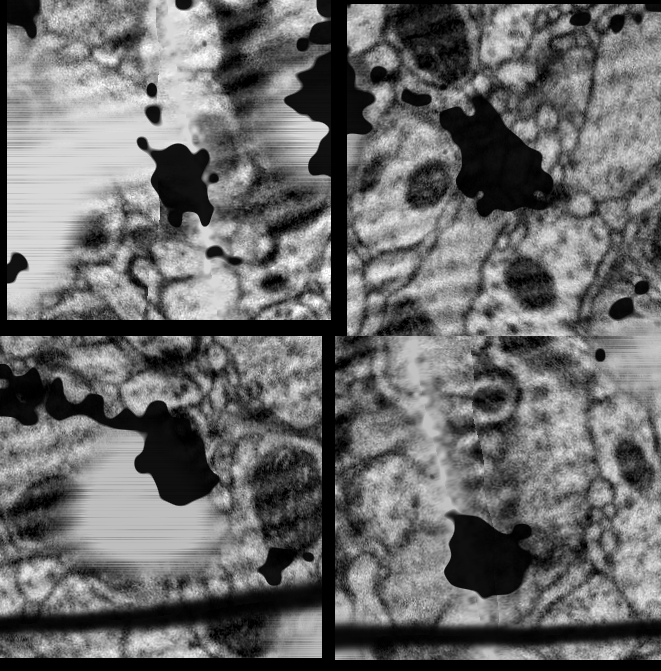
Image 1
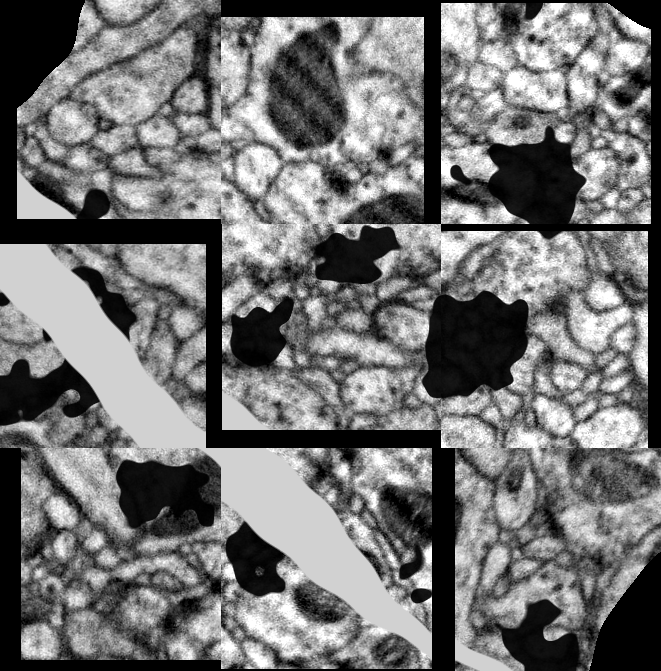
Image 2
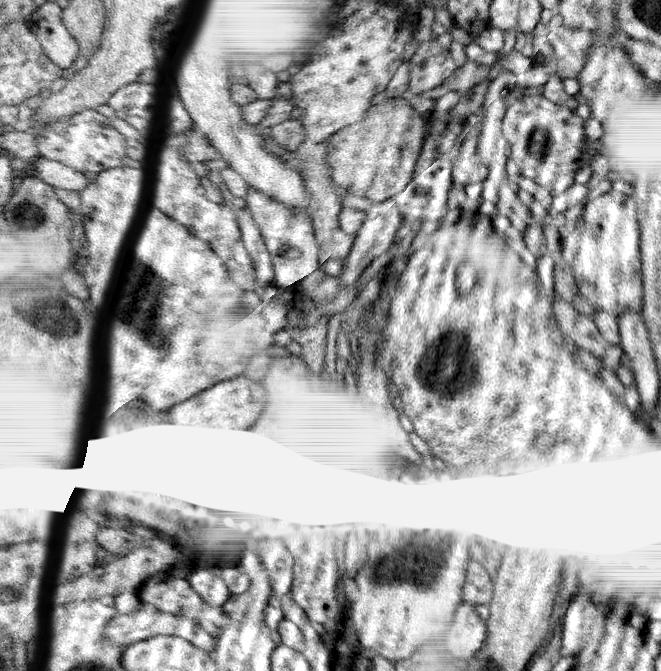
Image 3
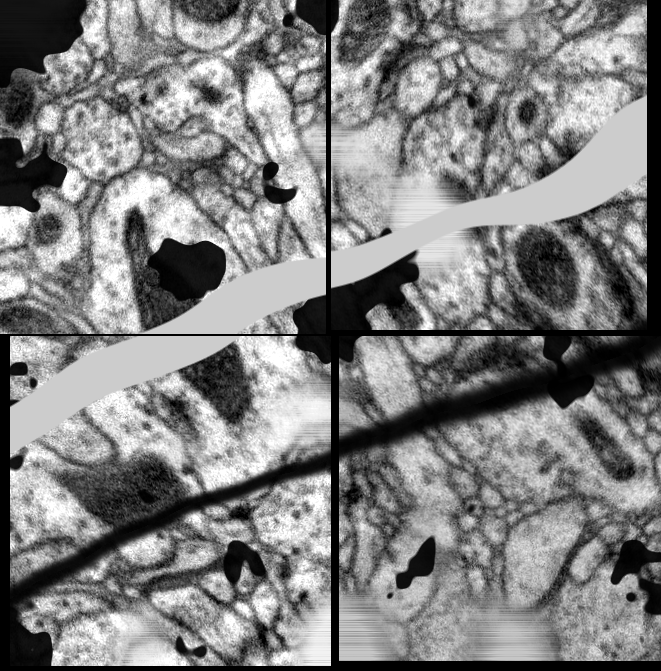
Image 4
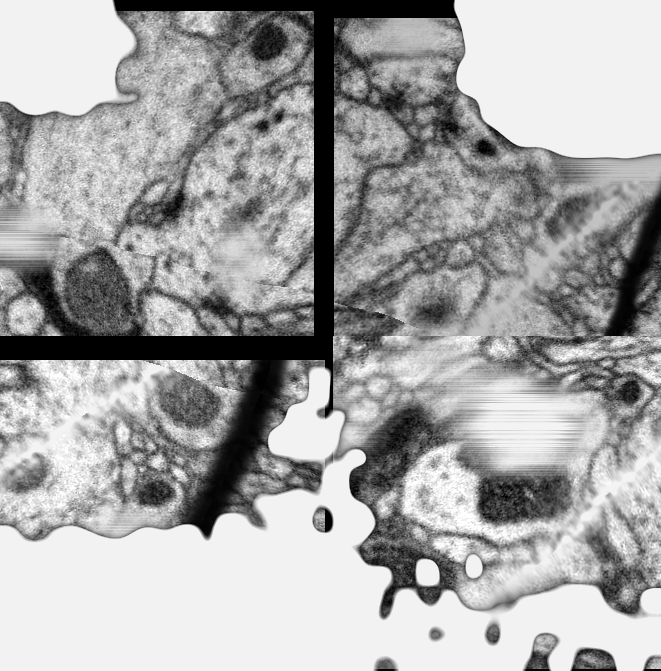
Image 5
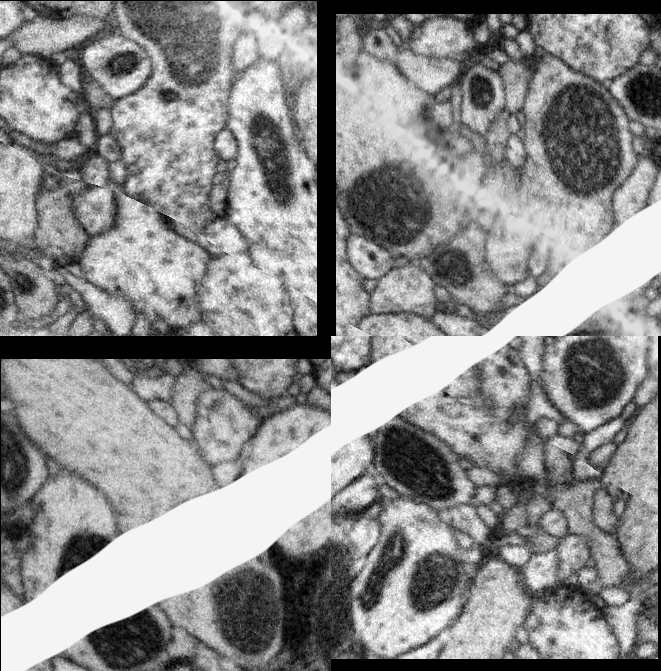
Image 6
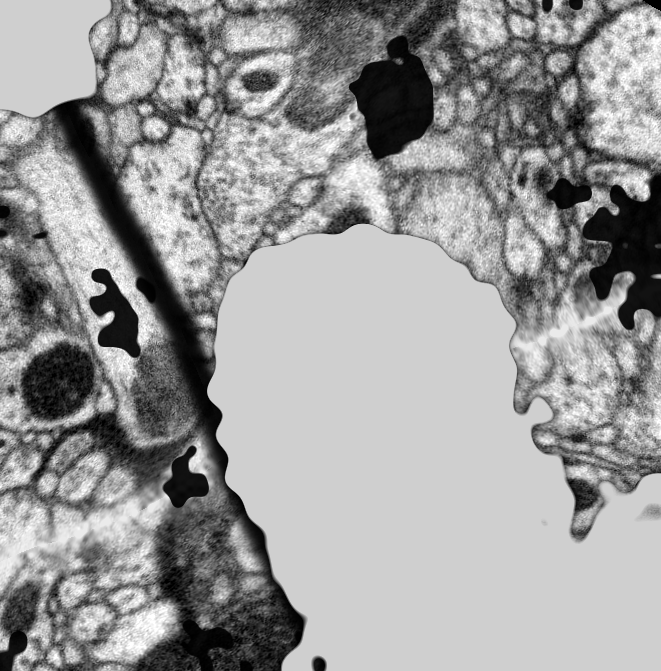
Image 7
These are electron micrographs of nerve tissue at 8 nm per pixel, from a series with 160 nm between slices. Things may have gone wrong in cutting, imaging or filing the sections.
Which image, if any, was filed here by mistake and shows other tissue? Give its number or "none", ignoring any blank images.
none

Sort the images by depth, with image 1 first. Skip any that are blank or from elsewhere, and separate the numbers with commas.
1, 6, 7, 5, 3, 4, 2

